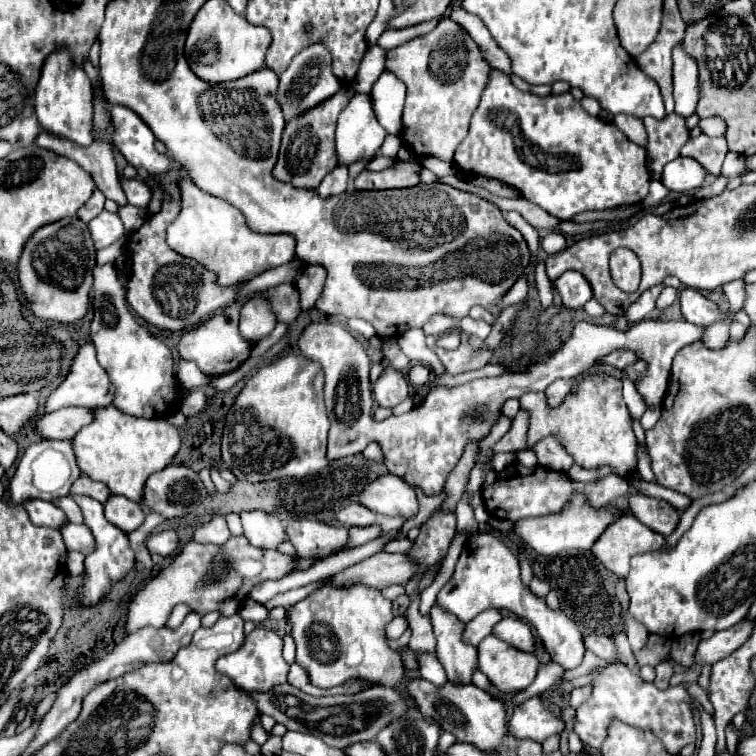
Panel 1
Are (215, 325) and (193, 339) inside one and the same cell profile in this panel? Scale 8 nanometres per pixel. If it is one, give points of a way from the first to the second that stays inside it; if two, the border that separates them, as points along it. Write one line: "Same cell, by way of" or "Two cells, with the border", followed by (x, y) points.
Same cell, by way of (205, 336)

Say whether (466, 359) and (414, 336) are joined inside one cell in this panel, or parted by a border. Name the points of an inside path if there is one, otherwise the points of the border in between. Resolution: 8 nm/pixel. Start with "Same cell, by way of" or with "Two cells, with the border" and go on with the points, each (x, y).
Two cells, with the border (428, 341), (427, 345), (436, 353), (436, 356), (438, 356), (438, 358), (442, 361), (442, 364), (445, 366), (445, 371)

